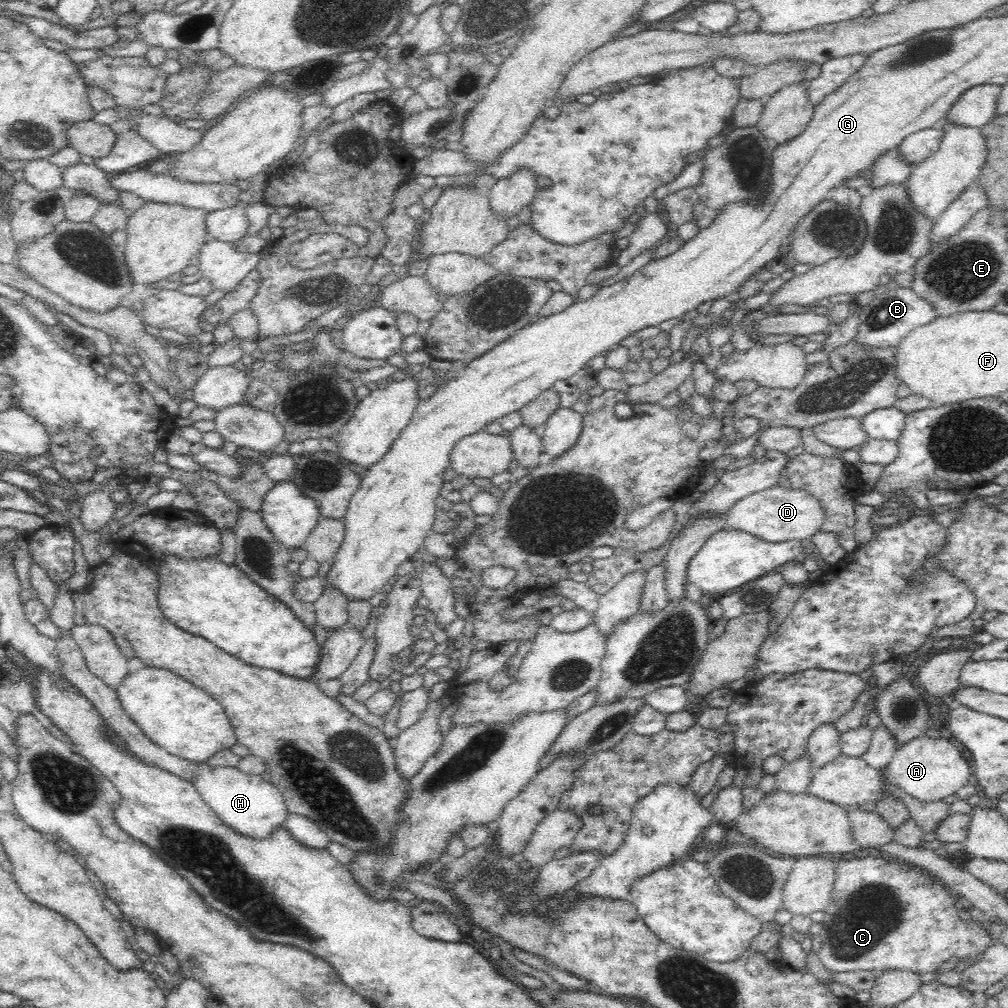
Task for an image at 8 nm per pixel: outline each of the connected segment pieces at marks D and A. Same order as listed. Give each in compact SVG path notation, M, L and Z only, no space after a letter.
M772 486L740 500L726 514L725 530L738 530L768 543L808 541L823 526L823 511L814 495L790 486Z
M925 734L898 745L890 764L885 766L884 773L890 782L897 784L906 794L926 802L953 798L960 788L972 781L973 776L964 754L960 753L952 741L929 738Z

